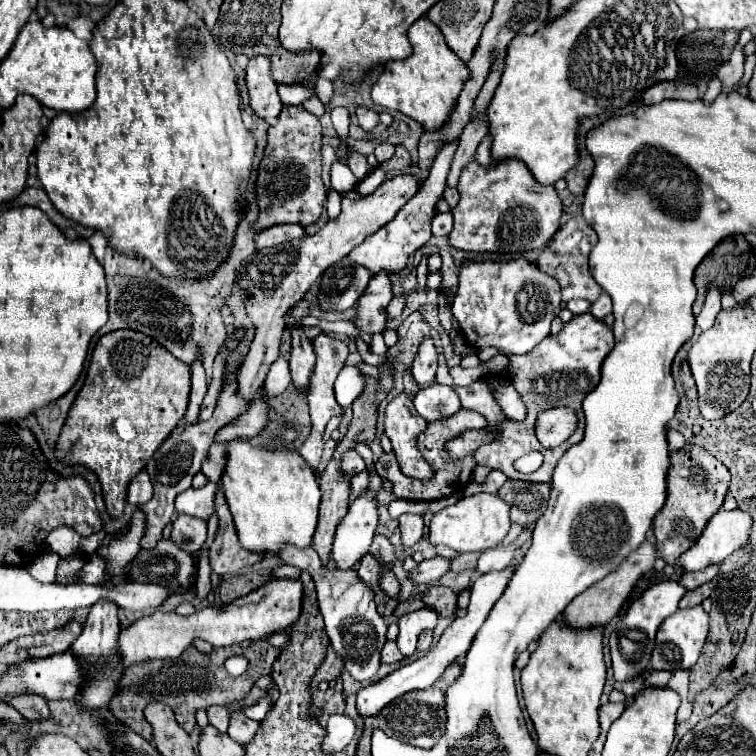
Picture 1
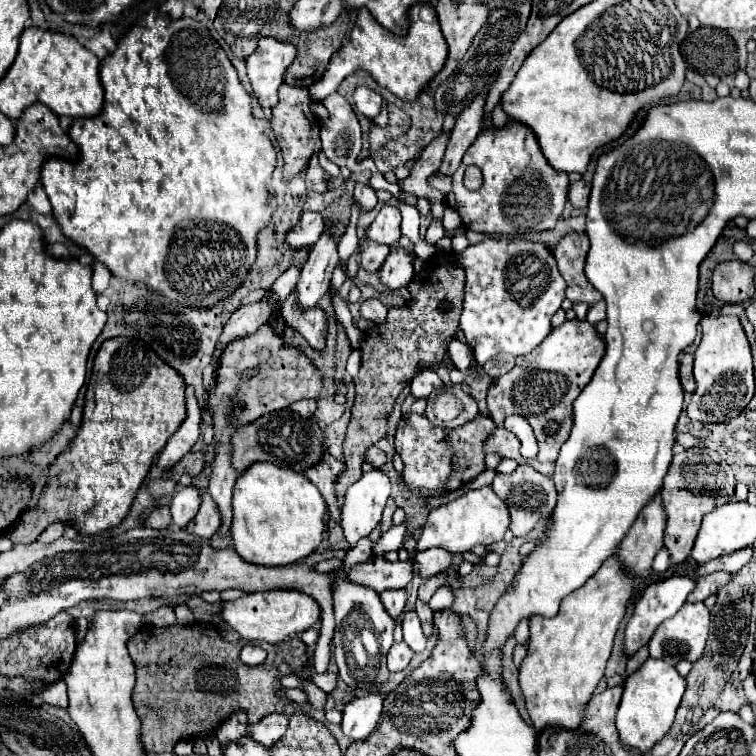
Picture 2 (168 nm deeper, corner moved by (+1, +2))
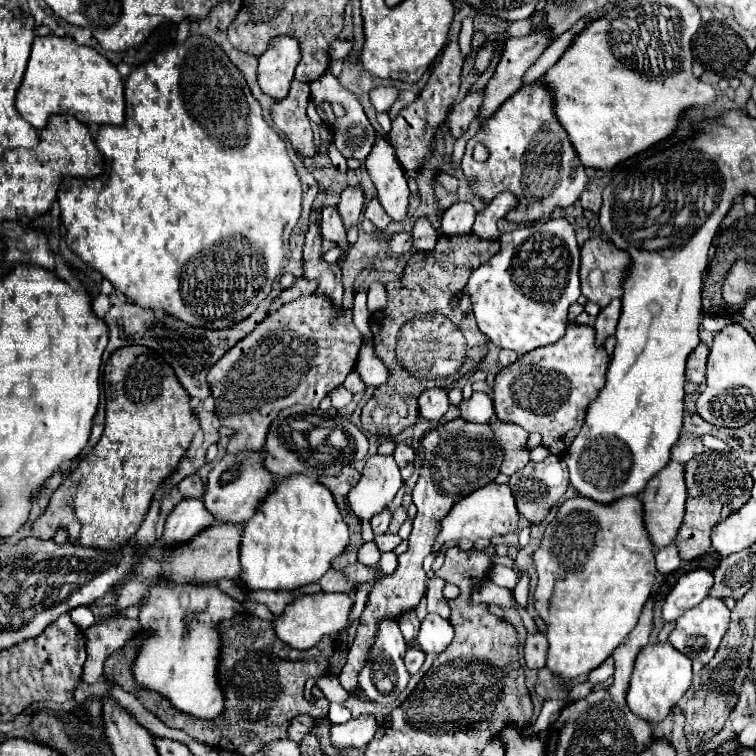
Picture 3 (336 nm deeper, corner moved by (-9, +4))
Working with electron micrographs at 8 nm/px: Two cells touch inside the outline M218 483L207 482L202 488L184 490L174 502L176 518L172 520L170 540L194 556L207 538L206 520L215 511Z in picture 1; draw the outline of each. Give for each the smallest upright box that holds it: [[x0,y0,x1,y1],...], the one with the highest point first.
[[174,482,218,520],[170,515,207,556]]

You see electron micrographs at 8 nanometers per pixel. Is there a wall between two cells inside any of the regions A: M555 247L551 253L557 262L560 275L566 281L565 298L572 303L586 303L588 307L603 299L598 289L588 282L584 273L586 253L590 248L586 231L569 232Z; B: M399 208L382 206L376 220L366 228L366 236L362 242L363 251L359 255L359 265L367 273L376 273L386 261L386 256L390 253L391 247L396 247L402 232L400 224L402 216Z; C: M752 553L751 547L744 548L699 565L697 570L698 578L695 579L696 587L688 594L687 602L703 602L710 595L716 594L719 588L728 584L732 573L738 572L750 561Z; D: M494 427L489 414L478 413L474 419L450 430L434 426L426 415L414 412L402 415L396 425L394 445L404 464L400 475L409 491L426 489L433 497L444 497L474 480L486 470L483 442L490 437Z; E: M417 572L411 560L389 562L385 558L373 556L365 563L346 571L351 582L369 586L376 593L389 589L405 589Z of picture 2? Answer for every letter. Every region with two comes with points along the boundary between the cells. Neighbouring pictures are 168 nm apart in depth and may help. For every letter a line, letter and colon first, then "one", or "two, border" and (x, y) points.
A: one
B: two, border (364, 243), (382, 242), (390, 247)
C: two, border (730, 574), (720, 570), (698, 577)
D: two, border (447, 430), (444, 443), (448, 447), (451, 465), (443, 486), (447, 493)
E: one

